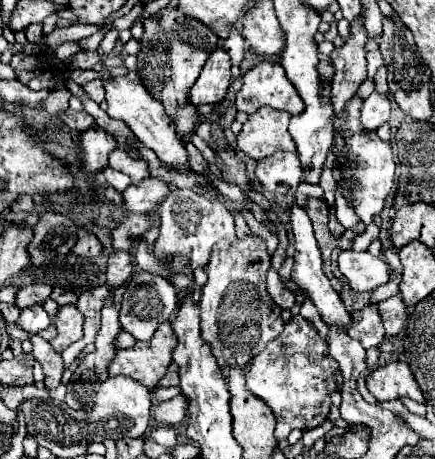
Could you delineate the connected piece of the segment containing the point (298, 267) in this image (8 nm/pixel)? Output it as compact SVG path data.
M292 207L292 233L294 233L294 239L296 239L296 253L294 253L294 267L292 267L292 281L296 283L296 287L300 291L304 291L310 301L316 305L322 321L328 325L328 327L338 327L338 329L346 329L350 323L352 323L352 317L350 313L346 311L340 295L332 289L328 277L324 275L322 271L322 255L320 255L320 249L316 245L316 237L314 237L314 231L312 231L312 223L310 223L310 217L306 215L304 209L300 207Z

